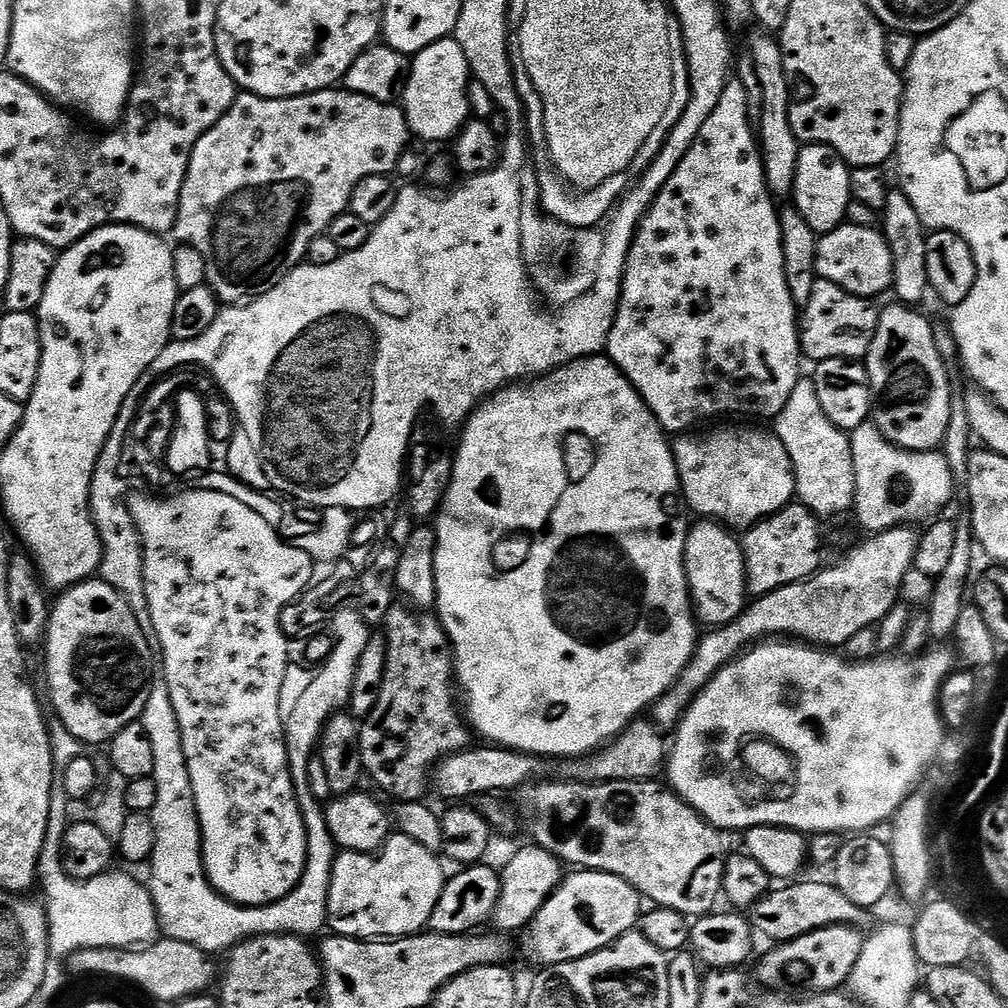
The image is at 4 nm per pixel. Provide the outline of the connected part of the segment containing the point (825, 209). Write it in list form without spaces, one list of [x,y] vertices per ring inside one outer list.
[[[804,144],[798,154],[796,181],[792,187],[794,206],[810,222],[818,234],[832,232],[845,223],[848,214],[848,203],[852,199],[850,190],[850,166],[838,153],[825,144]]]

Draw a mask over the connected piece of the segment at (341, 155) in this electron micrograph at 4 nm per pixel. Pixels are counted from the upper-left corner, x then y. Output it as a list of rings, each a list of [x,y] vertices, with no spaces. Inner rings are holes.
[[[336,86],[326,88],[323,92],[307,92],[305,96],[291,96],[281,100],[262,98],[255,96],[253,92],[244,92],[237,95],[236,101],[228,107],[226,114],[222,114],[219,122],[209,132],[202,134],[202,138],[194,146],[182,186],[174,236],[177,236],[180,244],[188,244],[191,248],[198,249],[202,258],[206,258],[207,283],[225,305],[235,306],[247,302],[278,286],[278,282],[287,272],[293,272],[305,263],[310,242],[325,235],[334,218],[348,211],[350,194],[354,194],[354,186],[358,186],[362,178],[386,176],[396,172],[400,156],[409,147],[408,140],[410,141],[408,123],[399,103],[383,104],[374,98],[366,98],[362,94],[341,90]]]

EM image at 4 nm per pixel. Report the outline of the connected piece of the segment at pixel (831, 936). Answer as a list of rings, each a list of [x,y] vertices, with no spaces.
[[[835,924],[807,932],[793,940],[785,940],[772,946],[757,966],[754,976],[769,990],[787,989],[787,984],[796,988],[808,988],[809,993],[834,992],[843,989],[854,964],[862,952],[865,937],[861,929],[850,924]]]

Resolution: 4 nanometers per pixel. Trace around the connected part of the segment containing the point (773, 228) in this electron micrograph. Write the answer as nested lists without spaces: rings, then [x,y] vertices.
[[[732,78],[727,81],[724,86],[724,93],[718,98],[718,106],[714,106],[714,110],[705,115],[704,121],[702,122],[702,130],[698,130],[698,136],[694,138],[690,150],[686,150],[682,162],[678,162],[678,166],[674,170],[674,174],[670,174],[666,186],[662,186],[662,190],[658,195],[652,198],[652,205],[650,205],[647,212],[641,216],[640,223],[636,226],[636,234],[632,238],[632,245],[628,251],[628,261],[624,264],[624,279],[620,281],[620,305],[616,311],[616,321],[608,335],[606,355],[608,359],[614,361],[617,368],[623,372],[625,378],[627,378],[627,380],[629,380],[629,382],[638,390],[640,397],[648,403],[649,410],[656,415],[656,421],[659,422],[661,428],[668,434],[687,433],[689,430],[695,429],[697,425],[699,425],[696,424],[699,420],[708,420],[711,416],[736,416],[741,412],[744,416],[770,416],[770,418],[776,418],[780,411],[783,410],[783,407],[786,406],[786,402],[788,402],[795,384],[802,377],[802,371],[800,371],[802,353],[800,351],[798,306],[790,298],[790,286],[786,286],[786,270],[784,269],[784,255],[782,254],[780,213],[778,211],[777,201],[774,199],[772,193],[769,192],[768,184],[764,180],[764,162],[760,154],[758,136],[754,131],[754,121],[748,116],[748,85],[743,79],[740,81]]]

